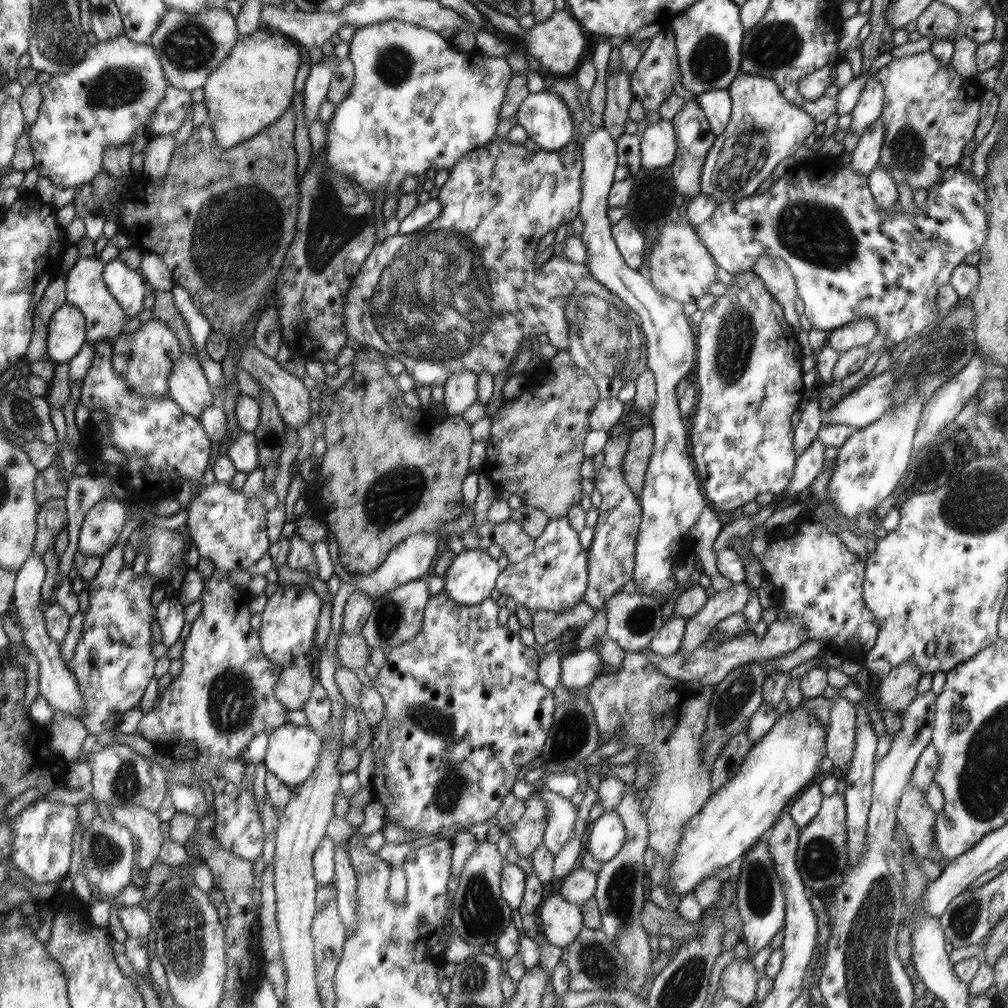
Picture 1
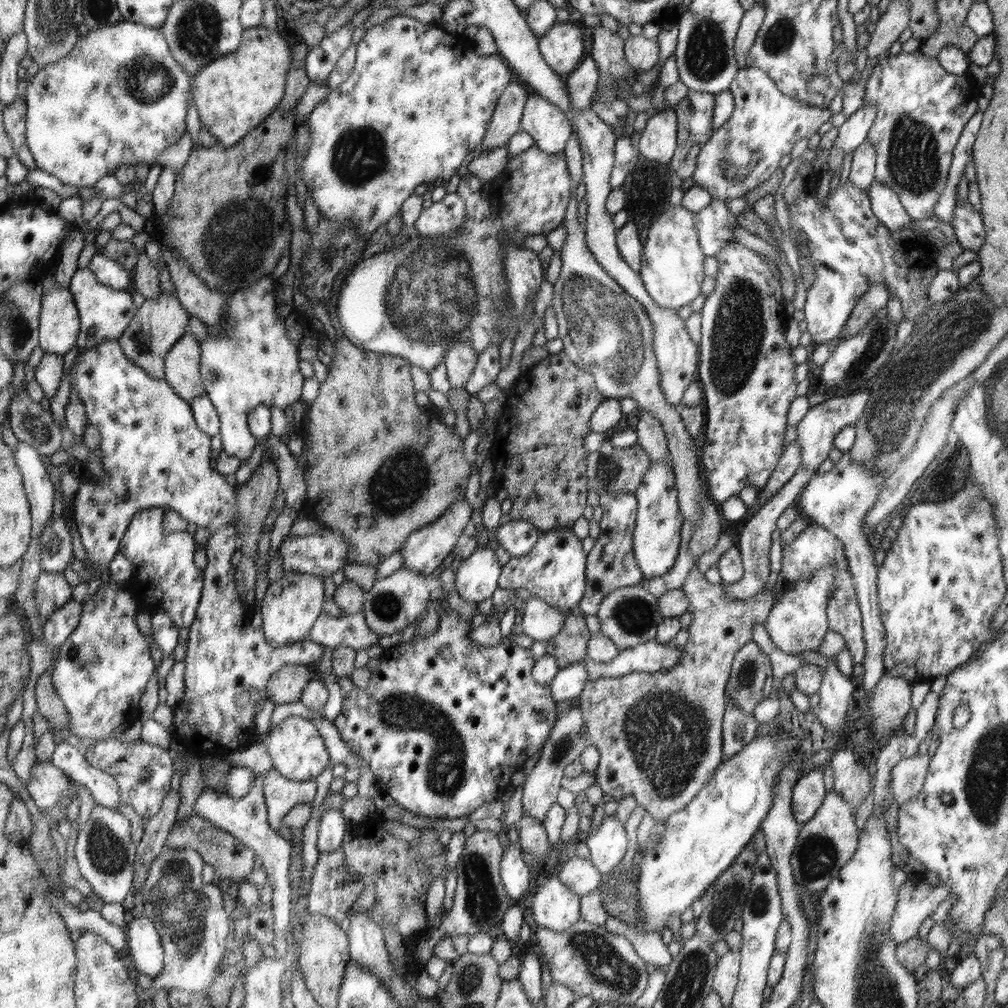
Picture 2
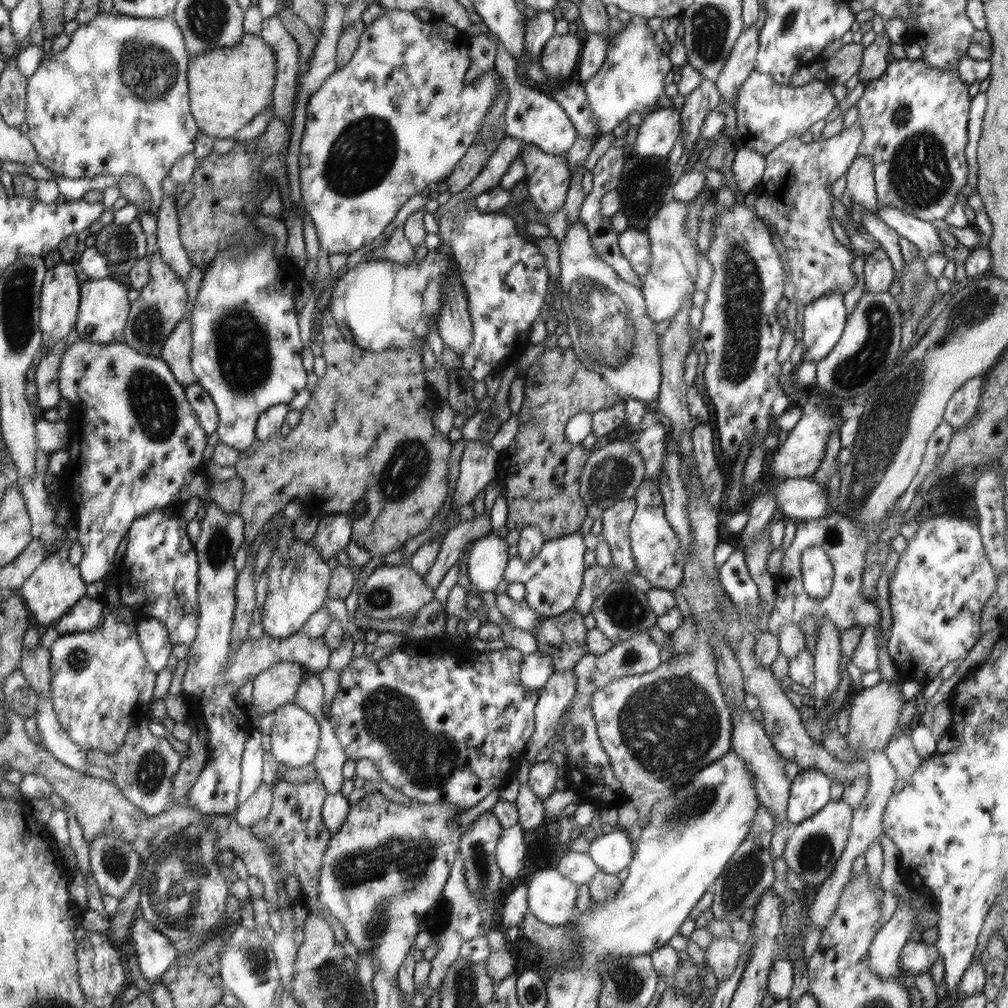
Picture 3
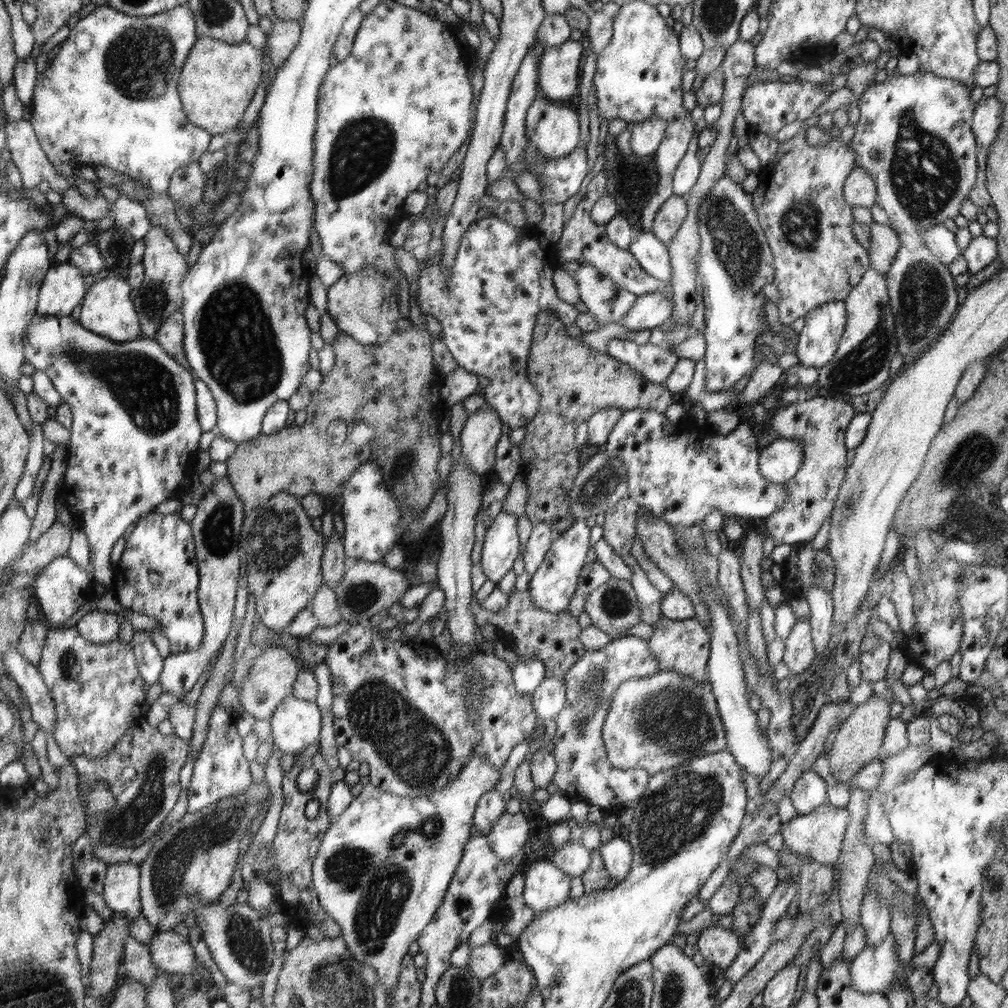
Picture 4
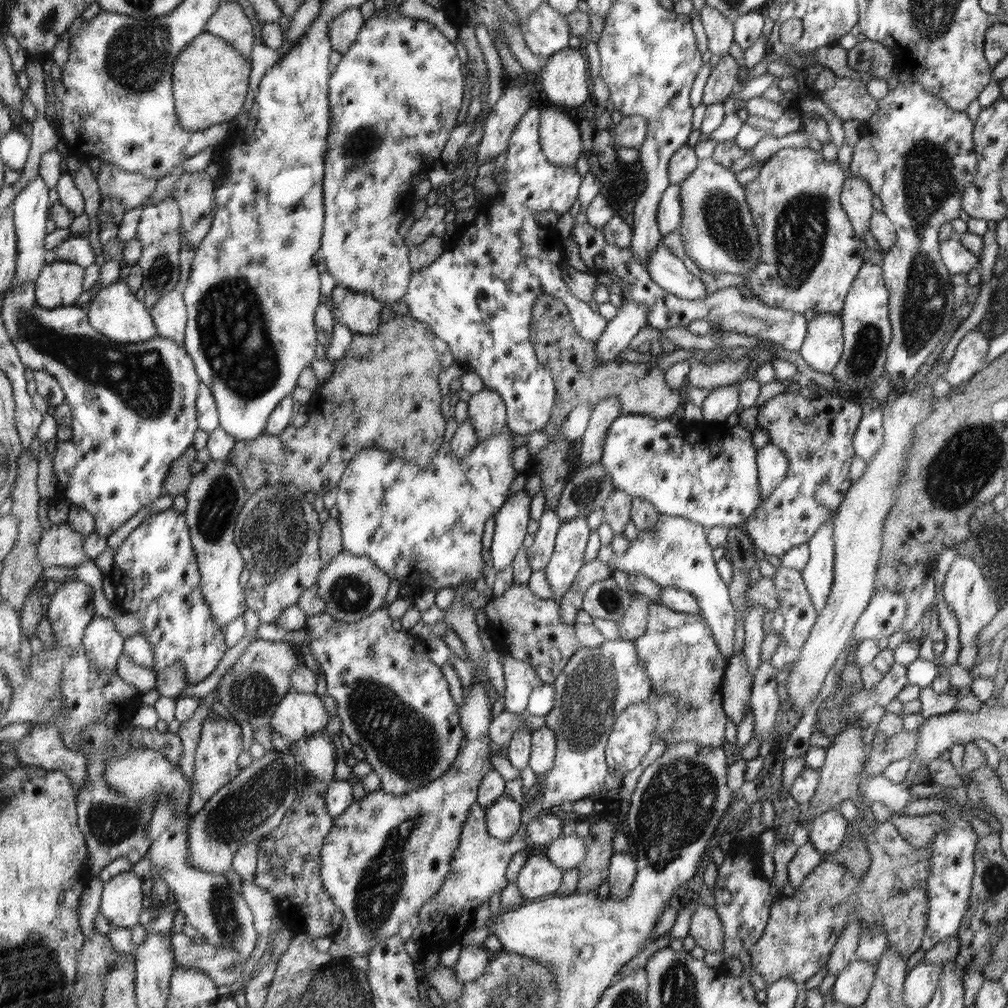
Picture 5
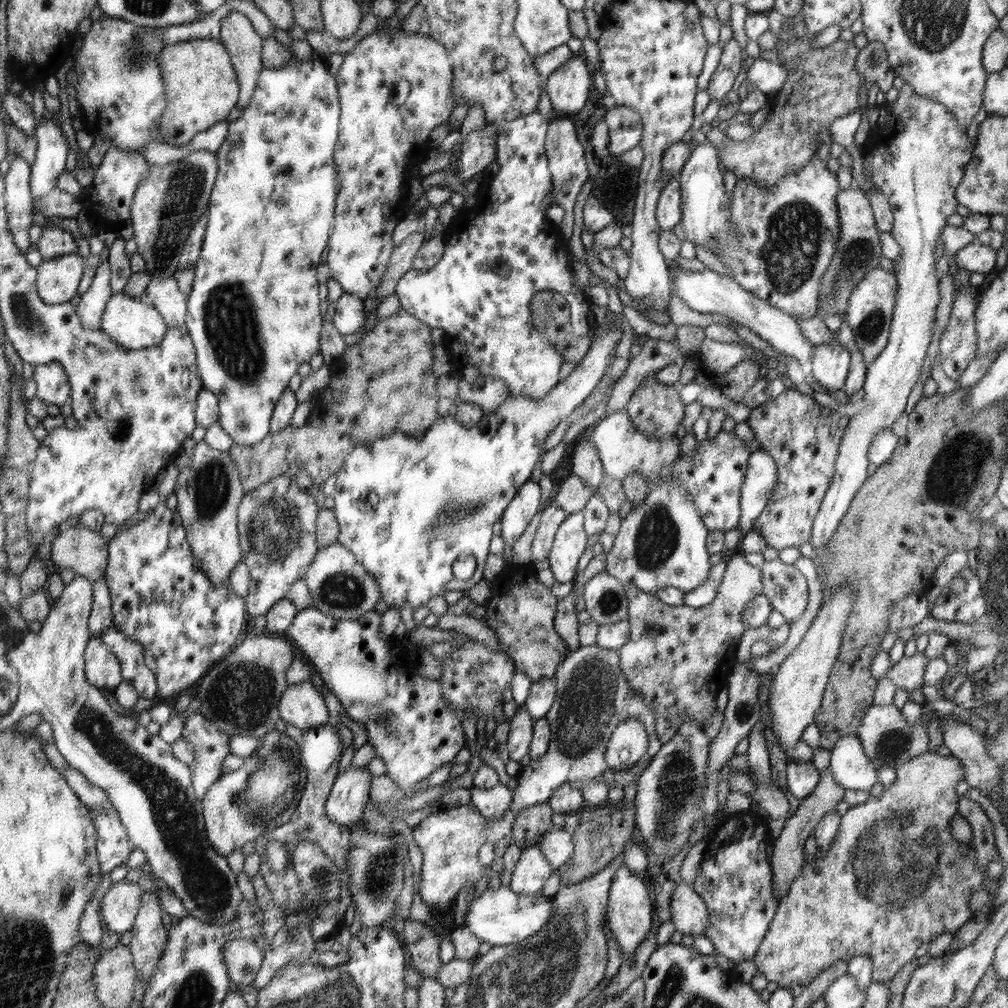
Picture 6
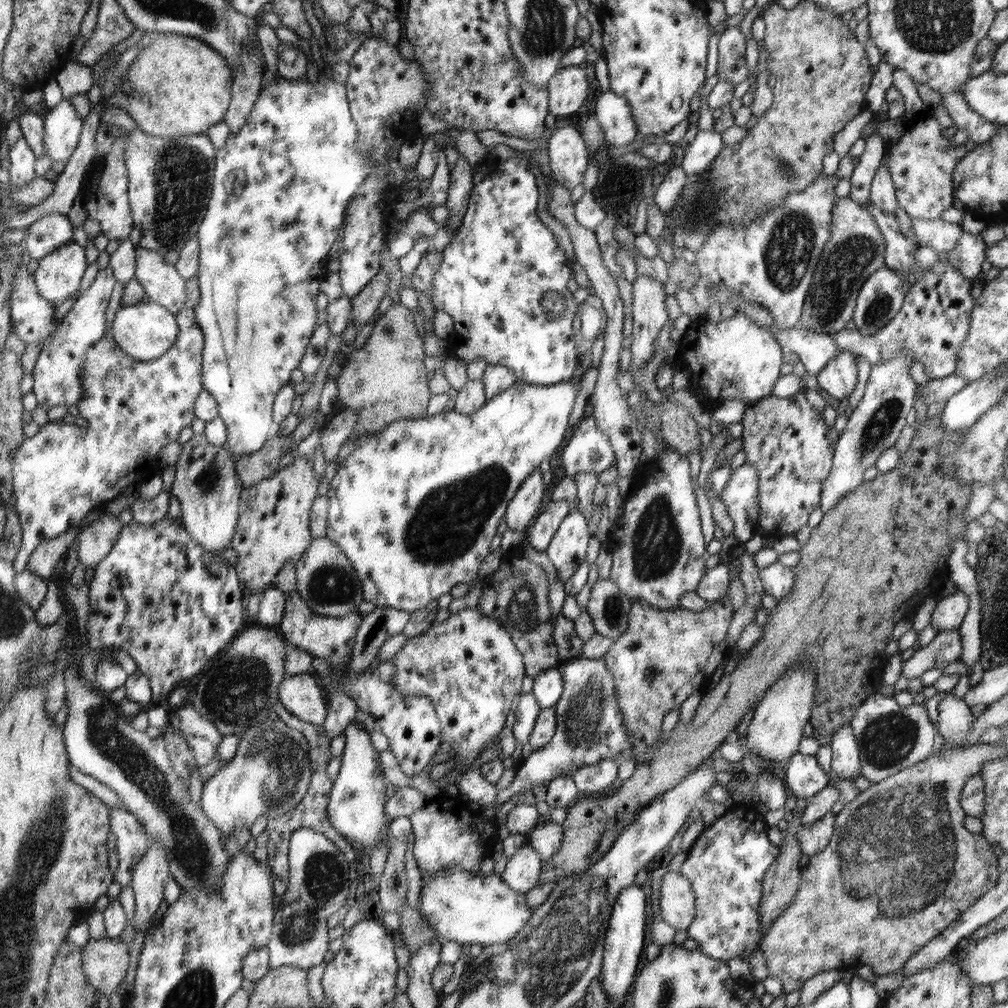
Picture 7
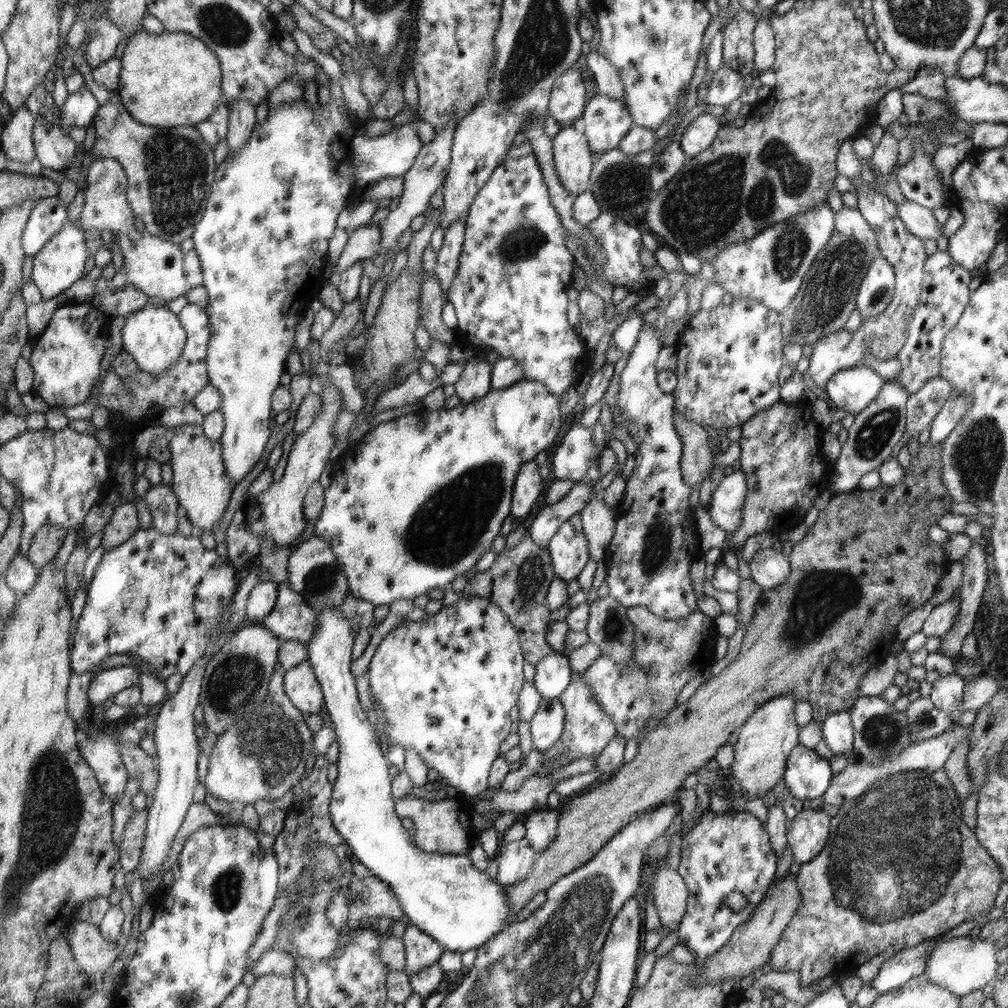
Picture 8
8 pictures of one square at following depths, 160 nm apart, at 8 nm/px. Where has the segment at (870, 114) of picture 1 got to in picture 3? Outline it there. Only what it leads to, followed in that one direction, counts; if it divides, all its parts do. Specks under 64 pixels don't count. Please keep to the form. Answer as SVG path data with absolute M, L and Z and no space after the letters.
M860 122L843 127L832 138L802 143L800 136L776 147L766 159L766 169L756 190L755 213L776 228L786 248L786 258L792 275L785 281L784 296L810 304L830 291L848 292L856 283L850 264L853 256L848 247L840 244L828 219L832 201L828 187L848 172L852 161L858 156L859 144L864 131Z

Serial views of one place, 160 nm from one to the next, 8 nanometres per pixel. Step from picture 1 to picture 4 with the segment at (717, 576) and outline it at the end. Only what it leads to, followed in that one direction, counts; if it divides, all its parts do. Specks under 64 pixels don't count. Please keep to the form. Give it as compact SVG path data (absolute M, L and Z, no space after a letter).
M579 263L574 278L580 300L586 304L588 313L596 319L600 327L620 323L638 297L628 289L619 287L594 265Z

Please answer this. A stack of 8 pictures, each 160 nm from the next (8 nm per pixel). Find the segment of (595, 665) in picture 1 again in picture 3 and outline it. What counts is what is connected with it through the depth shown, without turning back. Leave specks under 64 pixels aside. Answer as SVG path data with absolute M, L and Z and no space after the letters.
M573 670L554 671L548 682L539 690L535 711L535 732L529 740L525 758L535 761L535 756L554 736L562 712L571 704L577 693L577 676Z

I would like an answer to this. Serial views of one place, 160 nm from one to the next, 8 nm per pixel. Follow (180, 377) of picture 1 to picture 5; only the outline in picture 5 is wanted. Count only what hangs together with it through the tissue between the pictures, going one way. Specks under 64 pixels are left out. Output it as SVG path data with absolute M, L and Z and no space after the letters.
M180 288L161 296L151 311L160 338L184 344L187 326L187 305Z

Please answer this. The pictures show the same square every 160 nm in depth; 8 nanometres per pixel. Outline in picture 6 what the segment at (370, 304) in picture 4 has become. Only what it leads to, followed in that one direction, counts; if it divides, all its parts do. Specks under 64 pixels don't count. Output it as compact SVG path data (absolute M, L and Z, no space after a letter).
M344 292L336 302L333 325L340 334L356 334L367 324L364 301L352 293Z

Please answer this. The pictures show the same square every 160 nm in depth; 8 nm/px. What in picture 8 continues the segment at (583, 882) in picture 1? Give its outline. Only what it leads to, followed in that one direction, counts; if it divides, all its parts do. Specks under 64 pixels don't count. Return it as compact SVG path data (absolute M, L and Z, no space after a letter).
M537 809L525 815L525 839L536 852L542 852L557 835L559 810Z

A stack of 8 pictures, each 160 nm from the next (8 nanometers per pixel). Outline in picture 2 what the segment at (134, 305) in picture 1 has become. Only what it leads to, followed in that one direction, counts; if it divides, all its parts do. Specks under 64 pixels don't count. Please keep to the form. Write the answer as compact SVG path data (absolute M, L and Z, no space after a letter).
M97 252L88 268L95 273L97 279L114 289L132 292L132 272L126 270L115 260L108 258L103 253Z

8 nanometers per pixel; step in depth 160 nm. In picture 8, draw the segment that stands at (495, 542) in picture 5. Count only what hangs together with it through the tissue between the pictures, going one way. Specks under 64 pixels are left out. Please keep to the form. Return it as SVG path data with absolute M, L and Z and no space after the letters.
M536 461L525 463L515 479L512 517L526 518L544 490L544 480L538 474Z

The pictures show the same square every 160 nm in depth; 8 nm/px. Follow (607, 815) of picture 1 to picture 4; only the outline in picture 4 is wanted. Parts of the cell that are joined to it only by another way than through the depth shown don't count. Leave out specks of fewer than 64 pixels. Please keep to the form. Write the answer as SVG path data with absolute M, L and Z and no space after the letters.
M615 835L606 844L602 843L599 851L605 869L611 878L616 878L620 882L628 876L633 861L633 848L628 841Z

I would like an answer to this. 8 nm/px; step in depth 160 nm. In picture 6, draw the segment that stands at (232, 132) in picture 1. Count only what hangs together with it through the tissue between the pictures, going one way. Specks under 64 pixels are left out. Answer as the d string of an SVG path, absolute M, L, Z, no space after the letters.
M219 38L193 39L164 46L158 64L167 96L167 108L158 125L162 140L172 146L184 146L198 132L226 120L239 103L239 78L231 64L231 54Z

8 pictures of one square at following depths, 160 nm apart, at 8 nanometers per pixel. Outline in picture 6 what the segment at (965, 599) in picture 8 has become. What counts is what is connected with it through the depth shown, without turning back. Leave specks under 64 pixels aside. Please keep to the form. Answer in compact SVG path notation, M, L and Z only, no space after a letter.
M924 653L915 654L911 658L904 657L889 668L886 676L896 688L902 688L911 693L912 690L920 688L924 683L926 662L928 662L928 657Z

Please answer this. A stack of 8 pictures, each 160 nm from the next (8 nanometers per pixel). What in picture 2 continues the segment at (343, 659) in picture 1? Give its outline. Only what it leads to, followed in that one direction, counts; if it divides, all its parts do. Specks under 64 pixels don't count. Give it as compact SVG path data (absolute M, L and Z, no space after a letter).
M363 610L341 617L330 617L326 613L320 615L310 634L307 635L311 641L328 648L334 649L346 644L356 652L378 644L381 637L370 630Z

